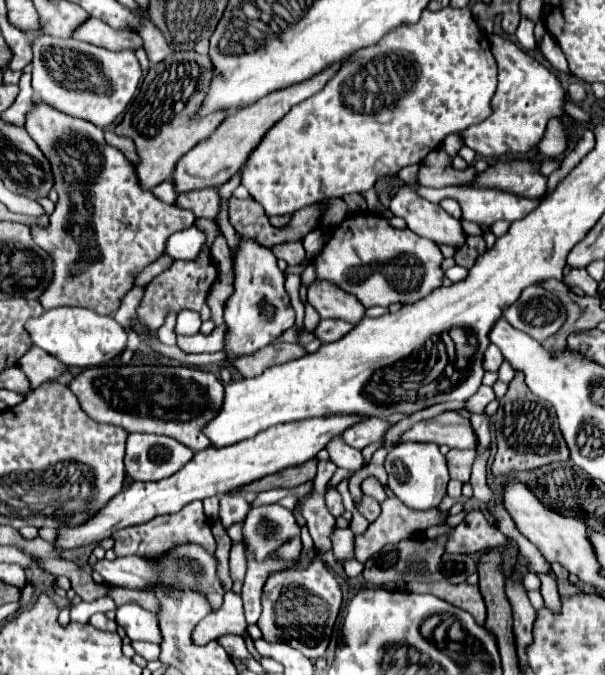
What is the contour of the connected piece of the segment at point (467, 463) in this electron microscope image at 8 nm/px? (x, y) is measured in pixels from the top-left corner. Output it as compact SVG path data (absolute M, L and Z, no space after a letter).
M450 449L448 455L446 455L448 469L450 469L450 477L466 483L470 479L470 471L472 471L474 457L476 457L476 451L472 451L472 449L466 449L466 451Z

